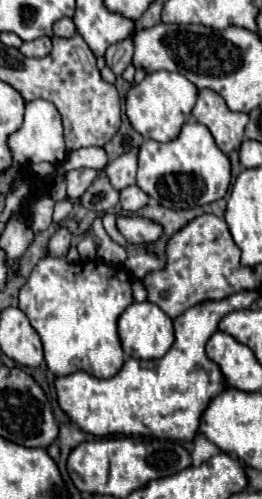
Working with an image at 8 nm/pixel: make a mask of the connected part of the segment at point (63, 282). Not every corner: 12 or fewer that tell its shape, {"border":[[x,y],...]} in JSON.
{"border":[[42,258],[20,310],[54,376],[112,378],[124,268]]}

